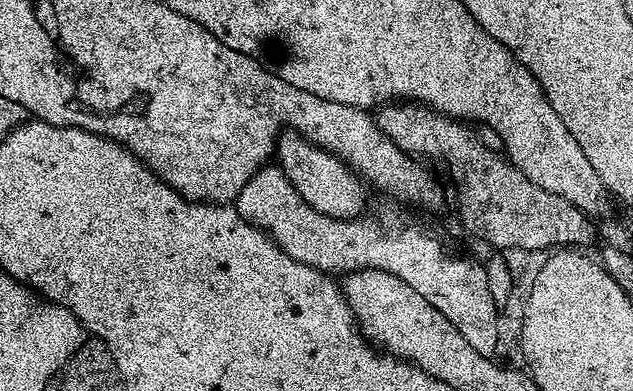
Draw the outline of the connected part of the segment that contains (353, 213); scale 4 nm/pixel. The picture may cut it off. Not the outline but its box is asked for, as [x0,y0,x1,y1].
[276,131,367,220]

